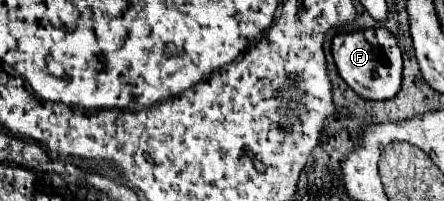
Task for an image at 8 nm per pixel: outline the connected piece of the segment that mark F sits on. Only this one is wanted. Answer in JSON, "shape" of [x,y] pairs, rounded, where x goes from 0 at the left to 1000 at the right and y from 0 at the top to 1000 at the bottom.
{"shape":[[[865,134],[820,144],[802,164],[757,174],[748,204],[748,284],[770,393],[829,502],[869,502],[896,473],[905,403],[905,264],[887,174]]]}

